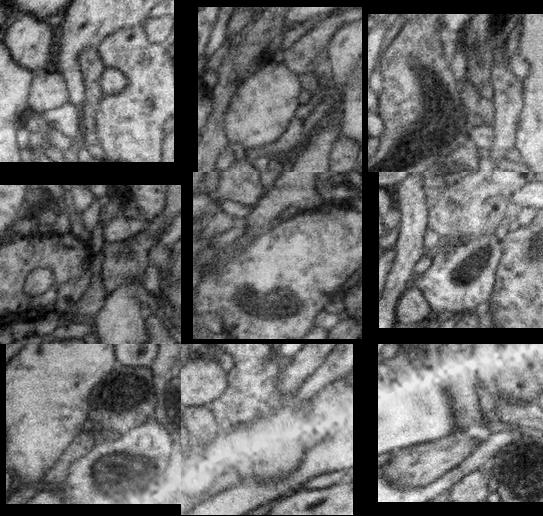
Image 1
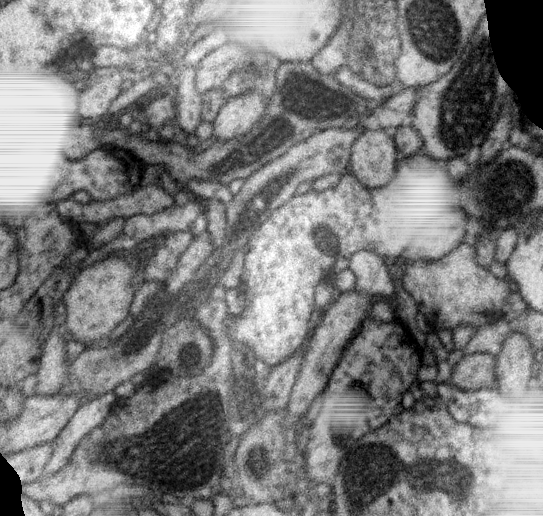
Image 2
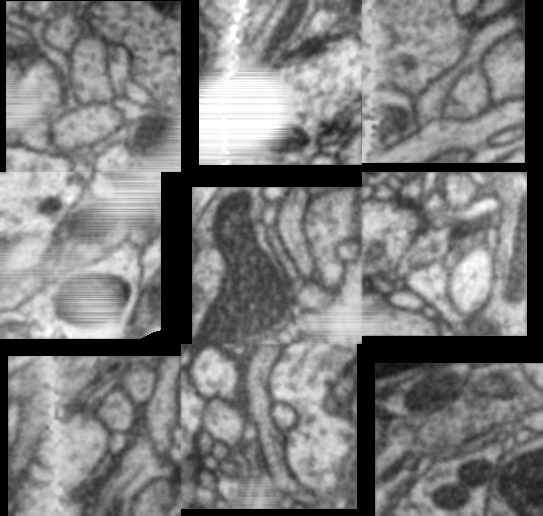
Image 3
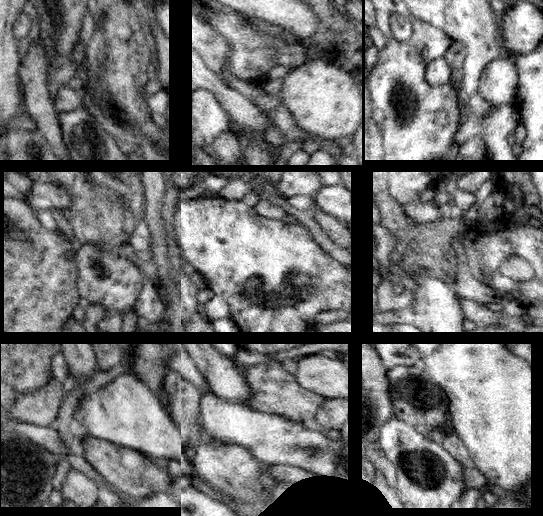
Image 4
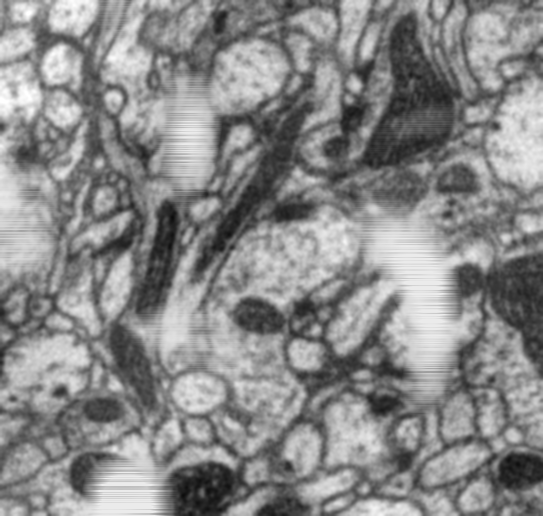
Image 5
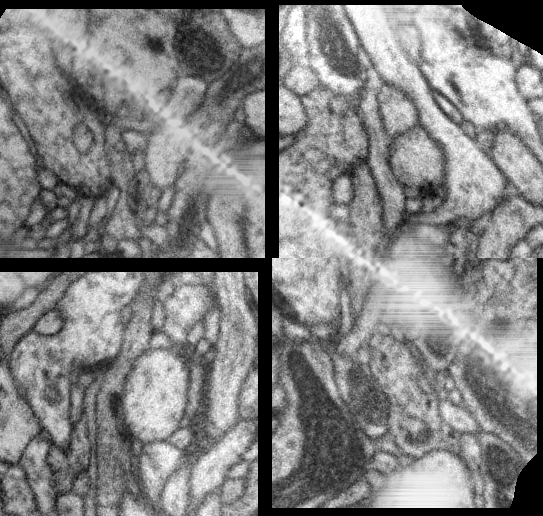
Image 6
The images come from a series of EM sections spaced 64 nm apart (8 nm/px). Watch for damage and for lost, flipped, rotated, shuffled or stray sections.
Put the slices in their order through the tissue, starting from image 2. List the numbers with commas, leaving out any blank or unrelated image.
2, 5, 3, 6, 1, 4

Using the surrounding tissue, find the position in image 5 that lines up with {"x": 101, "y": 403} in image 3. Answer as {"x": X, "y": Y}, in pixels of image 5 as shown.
{"x": 280, "y": 38}

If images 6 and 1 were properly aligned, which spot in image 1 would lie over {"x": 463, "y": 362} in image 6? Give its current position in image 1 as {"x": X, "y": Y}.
{"x": 513, "y": 249}

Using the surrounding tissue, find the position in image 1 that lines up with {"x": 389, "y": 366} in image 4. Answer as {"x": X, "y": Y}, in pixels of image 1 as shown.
{"x": 152, "y": 365}

